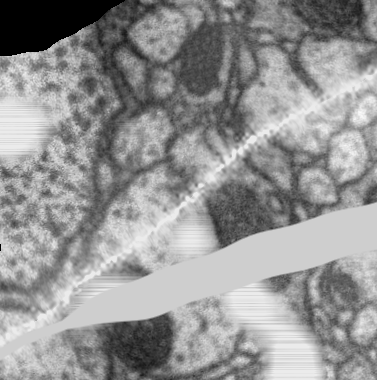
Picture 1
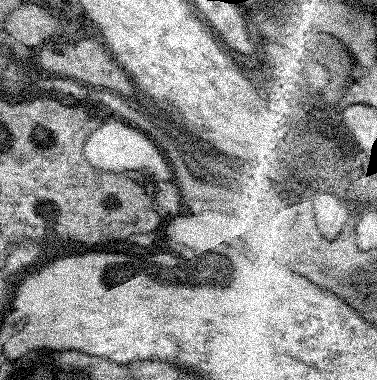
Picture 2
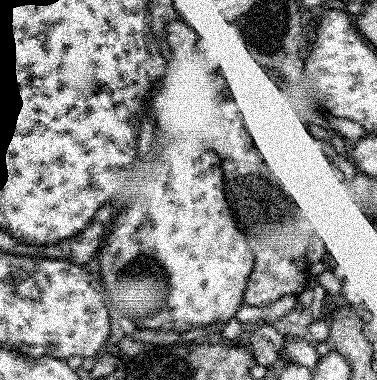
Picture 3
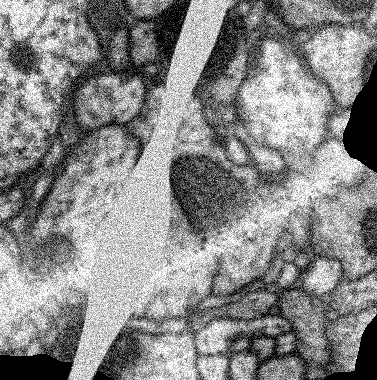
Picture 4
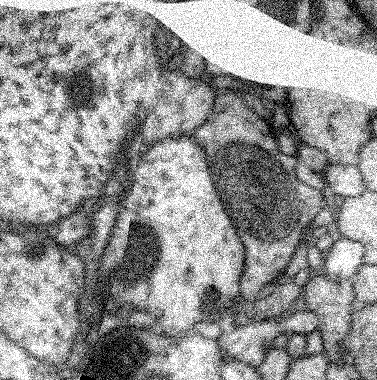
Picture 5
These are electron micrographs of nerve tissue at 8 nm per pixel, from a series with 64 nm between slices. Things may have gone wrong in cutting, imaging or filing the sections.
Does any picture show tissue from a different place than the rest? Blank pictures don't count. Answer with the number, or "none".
2

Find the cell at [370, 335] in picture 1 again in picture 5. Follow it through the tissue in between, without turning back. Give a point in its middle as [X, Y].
[345, 256]

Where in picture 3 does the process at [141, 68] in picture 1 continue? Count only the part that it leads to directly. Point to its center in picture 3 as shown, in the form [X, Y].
[181, 39]

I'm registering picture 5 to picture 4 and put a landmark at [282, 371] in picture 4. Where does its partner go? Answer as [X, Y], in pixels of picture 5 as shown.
[310, 365]

